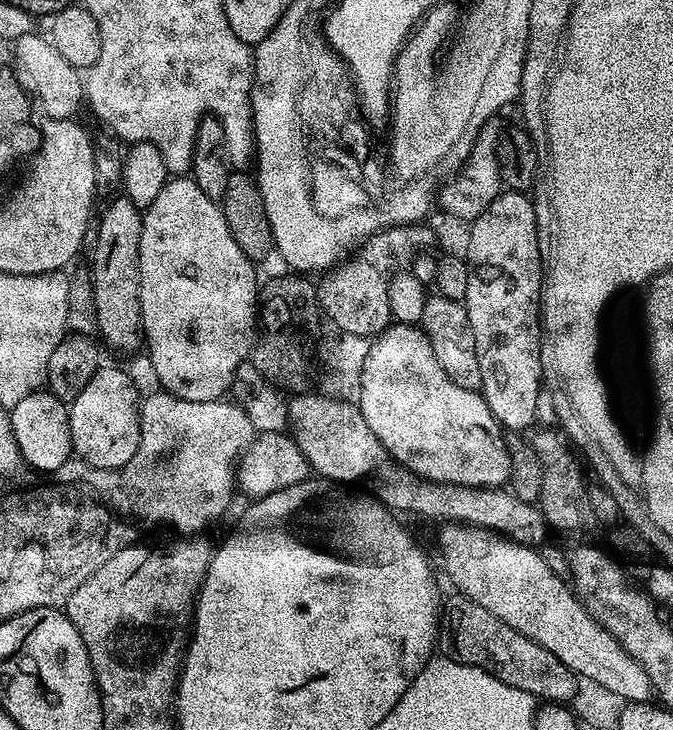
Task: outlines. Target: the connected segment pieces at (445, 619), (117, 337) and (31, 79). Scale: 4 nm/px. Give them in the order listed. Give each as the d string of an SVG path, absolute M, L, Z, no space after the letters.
M452 594L448 601L446 599L443 601L438 621L438 648L451 660L481 668L489 672L491 676L497 676L499 680L506 682L506 686L526 690L526 694L535 696L537 701L568 702L575 694L577 680L575 672L570 671L562 662L558 662L558 658L554 658L554 654L546 650L546 646L538 646L538 642L526 638L526 634L518 634L518 630L506 626L502 618L494 618L490 610L478 606L478 602L474 602L468 596Z
M120 194L115 198L109 199L108 204L104 208L104 213L99 213L98 223L94 228L94 236L96 232L96 245L92 248L92 276L90 275L90 283L92 285L92 293L94 294L94 310L96 311L96 317L98 318L98 332L99 335L108 342L112 348L117 348L120 352L128 352L132 354L137 351L136 347L141 347L142 344L142 329L140 323L142 322L142 314L140 313L140 243L142 242L142 222L144 221L141 209L136 207L136 204L128 200L127 196Z
M39 31L30 34L22 34L14 42L14 67L16 80L24 87L25 92L33 101L36 100L44 107L44 116L50 120L73 119L79 110L80 104L85 103L86 93L84 91L84 80L81 69L70 66L62 54L53 46L47 35L40 36Z

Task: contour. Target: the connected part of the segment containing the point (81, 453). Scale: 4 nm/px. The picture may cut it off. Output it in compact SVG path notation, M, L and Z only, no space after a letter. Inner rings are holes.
M101 366L94 378L86 382L82 394L70 402L72 451L90 466L121 468L134 458L140 441L140 402L142 395L134 388L123 367Z

